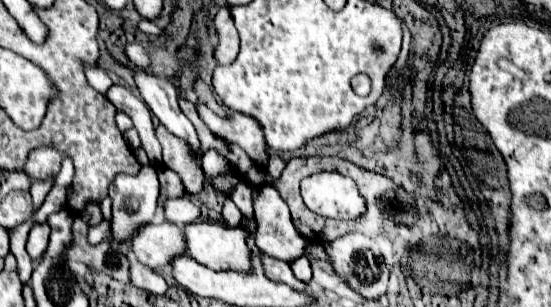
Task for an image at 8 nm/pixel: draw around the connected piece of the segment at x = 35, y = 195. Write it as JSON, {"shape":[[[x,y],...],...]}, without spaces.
{"shape":[[[53,180],[49,184],[31,184],[29,192],[31,192],[31,198],[33,198],[33,212],[43,204],[43,200],[45,200],[47,192],[51,190],[51,186],[53,186]]]}

